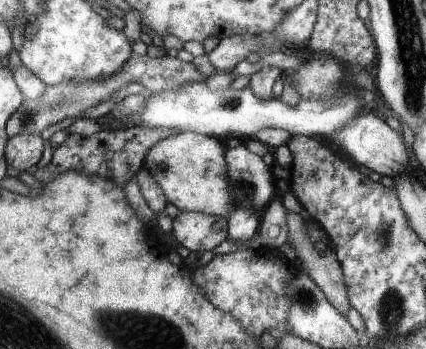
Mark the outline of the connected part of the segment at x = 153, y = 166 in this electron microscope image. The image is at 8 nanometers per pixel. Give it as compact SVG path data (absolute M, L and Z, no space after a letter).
M181 131L167 140L153 145L146 154L145 163L154 179L161 185L168 202L180 211L202 212L228 218L237 202L229 181L228 162L224 161L224 147L219 139L206 134Z

